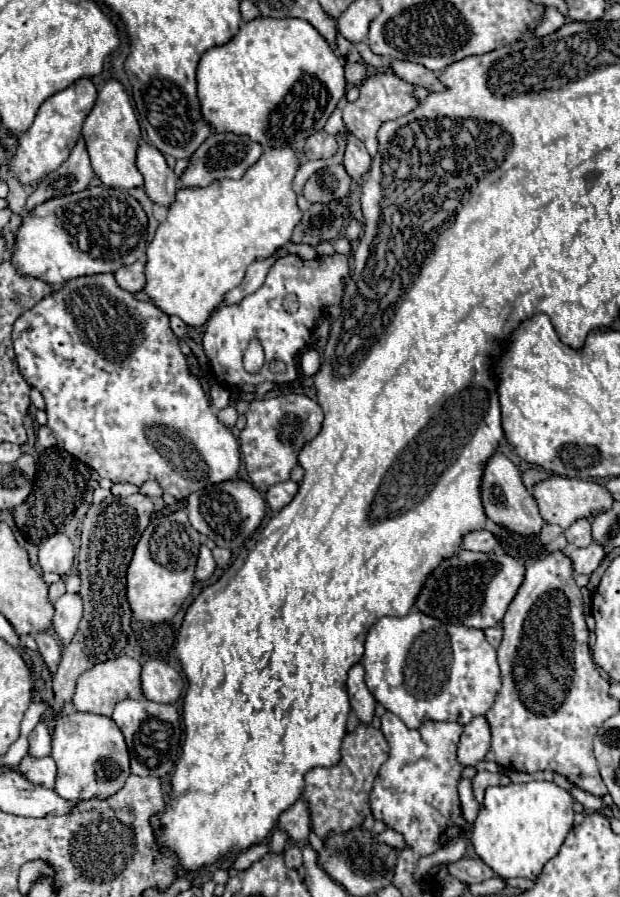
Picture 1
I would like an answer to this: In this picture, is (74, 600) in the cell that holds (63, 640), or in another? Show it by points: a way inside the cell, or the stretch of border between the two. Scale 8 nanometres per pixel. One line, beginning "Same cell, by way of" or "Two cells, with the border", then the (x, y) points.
Same cell, by way of (71, 620)

